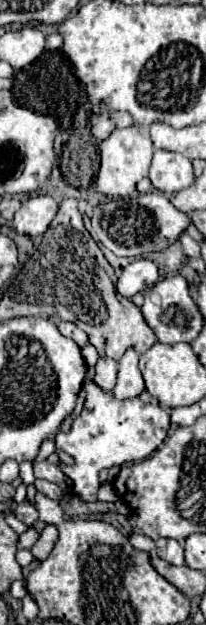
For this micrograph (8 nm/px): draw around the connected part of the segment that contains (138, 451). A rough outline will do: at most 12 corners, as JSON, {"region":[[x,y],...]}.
{"region":[[86,381],[84,409],[56,447],[82,501],[100,469],[146,459],[170,413]]}

